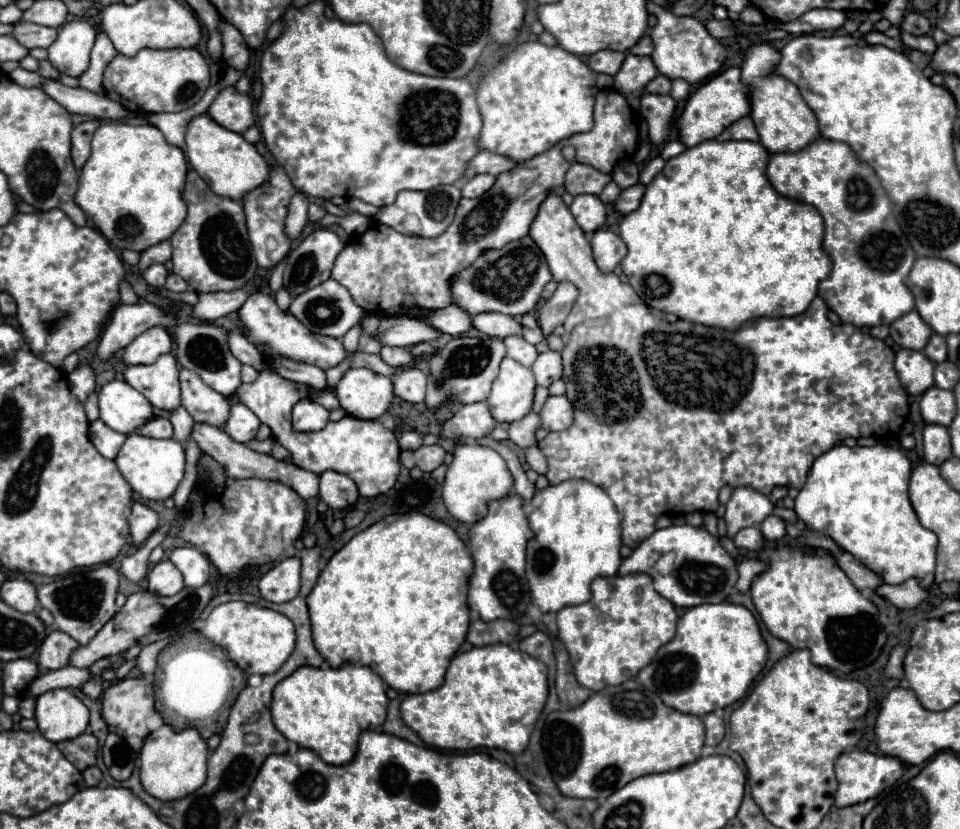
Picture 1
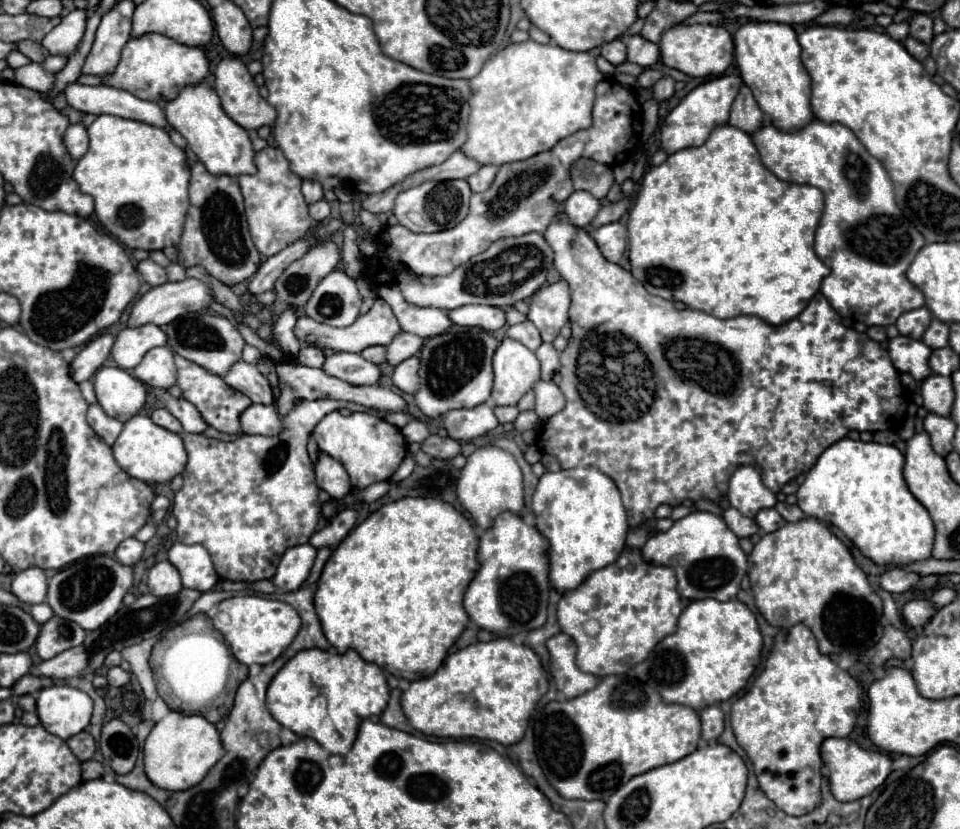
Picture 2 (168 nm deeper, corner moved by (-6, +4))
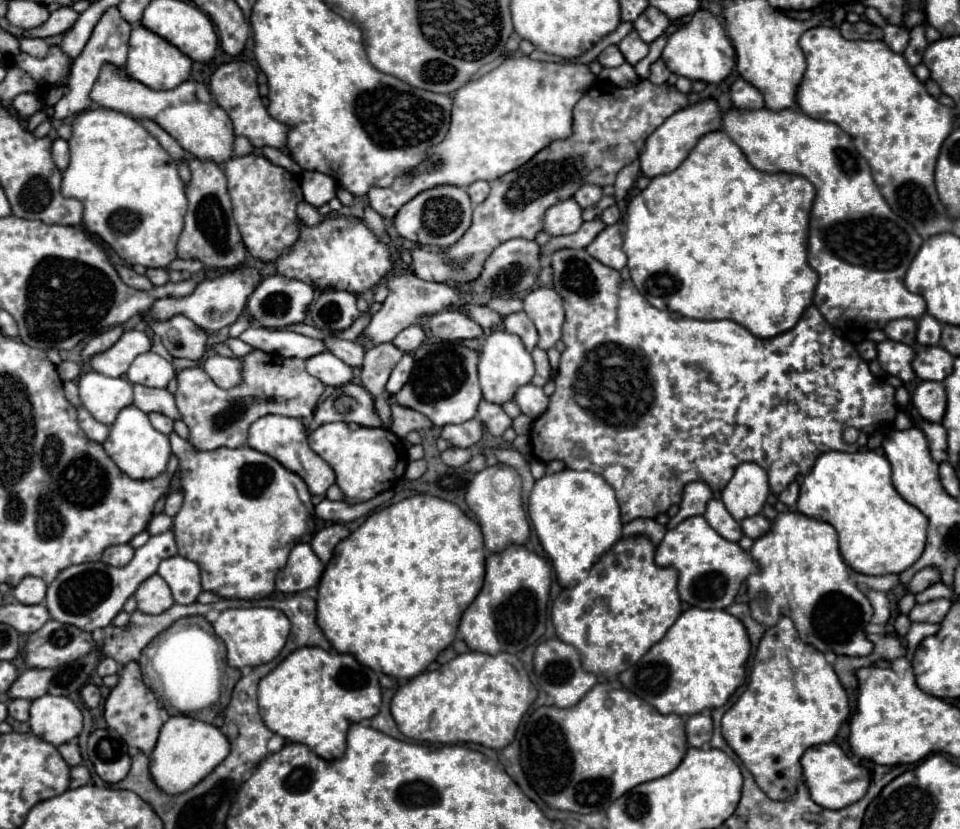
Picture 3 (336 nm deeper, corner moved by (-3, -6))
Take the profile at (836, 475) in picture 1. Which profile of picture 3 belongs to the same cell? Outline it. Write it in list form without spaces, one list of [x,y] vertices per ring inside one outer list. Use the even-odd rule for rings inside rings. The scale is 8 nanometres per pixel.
[[[872,450],[854,454],[826,452],[800,484],[796,508],[836,528],[842,558],[858,574],[900,574],[924,552],[928,518],[896,492],[890,474],[886,456]]]

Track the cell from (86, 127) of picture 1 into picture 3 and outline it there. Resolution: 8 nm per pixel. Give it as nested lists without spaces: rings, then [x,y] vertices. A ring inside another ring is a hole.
[[[56,138],[52,142],[52,160],[54,164],[60,168],[60,170],[66,170],[68,162],[70,162],[70,148],[68,148],[68,142],[62,140],[62,138]]]

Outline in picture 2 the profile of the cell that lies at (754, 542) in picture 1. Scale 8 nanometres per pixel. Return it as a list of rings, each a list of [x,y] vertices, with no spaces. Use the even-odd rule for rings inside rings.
[[[727,508],[727,510],[723,512],[723,520],[725,520],[725,524],[729,526],[729,530],[731,530],[737,538],[751,538],[753,534],[759,532],[755,520],[747,518],[747,516],[741,516],[735,508]]]

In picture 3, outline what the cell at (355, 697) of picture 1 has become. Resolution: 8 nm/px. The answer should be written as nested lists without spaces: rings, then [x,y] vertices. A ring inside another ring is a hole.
[[[302,646],[288,654],[258,684],[258,704],[266,726],[290,740],[306,744],[324,760],[342,758],[350,724],[378,714],[382,702],[378,674],[356,662],[352,654]]]

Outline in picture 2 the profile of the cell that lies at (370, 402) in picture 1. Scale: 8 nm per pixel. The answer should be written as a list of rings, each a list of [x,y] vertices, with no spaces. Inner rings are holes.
[[[337,352],[333,356],[327,356],[323,372],[339,380],[345,380],[353,386],[373,386],[379,384],[383,376],[377,364],[365,360],[361,354],[351,354],[351,352]]]

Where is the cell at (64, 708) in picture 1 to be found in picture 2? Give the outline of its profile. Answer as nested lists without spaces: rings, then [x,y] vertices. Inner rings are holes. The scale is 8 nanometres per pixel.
[[[53,684],[43,688],[37,696],[37,714],[39,706],[41,726],[63,740],[85,730],[93,712],[93,700],[69,684]]]

